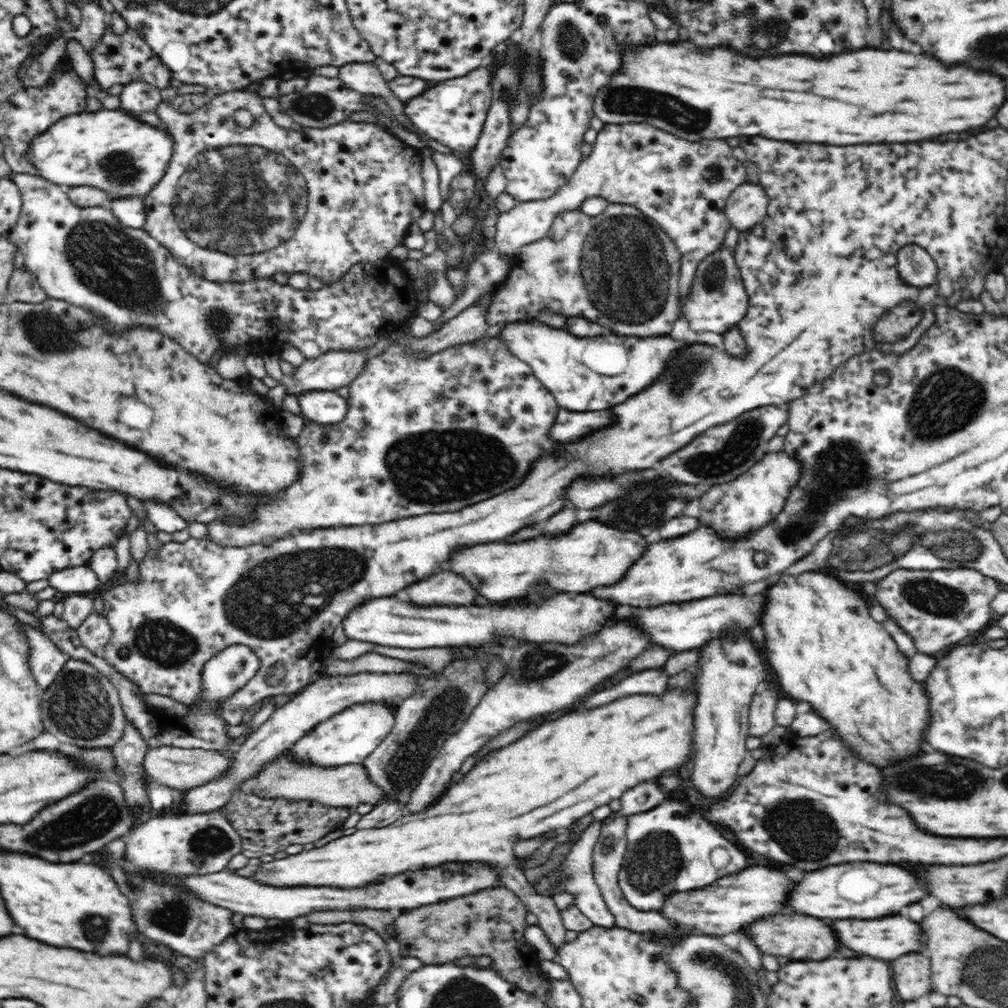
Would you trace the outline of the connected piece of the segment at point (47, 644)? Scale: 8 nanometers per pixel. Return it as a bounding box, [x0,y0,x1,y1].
[17,620,70,690]

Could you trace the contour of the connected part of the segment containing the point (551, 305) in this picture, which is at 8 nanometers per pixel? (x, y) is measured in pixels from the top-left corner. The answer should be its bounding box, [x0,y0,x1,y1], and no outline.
[484,204,681,336]

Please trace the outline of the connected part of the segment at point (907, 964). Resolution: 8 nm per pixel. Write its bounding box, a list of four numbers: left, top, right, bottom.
[890,952,931,1000]

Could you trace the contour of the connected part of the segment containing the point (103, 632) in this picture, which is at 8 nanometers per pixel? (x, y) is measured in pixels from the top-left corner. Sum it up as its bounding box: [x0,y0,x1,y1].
[77,611,111,655]

